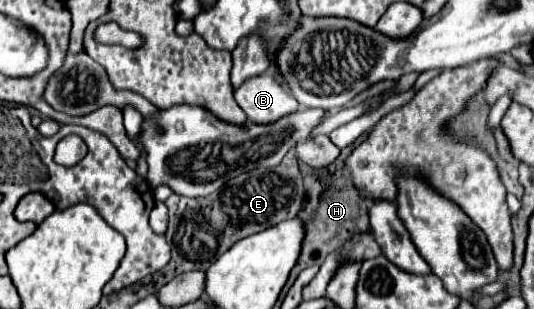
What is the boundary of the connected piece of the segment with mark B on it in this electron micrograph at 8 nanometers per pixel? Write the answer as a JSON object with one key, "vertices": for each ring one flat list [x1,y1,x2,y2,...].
{"vertices":[[271,74,255,76,243,84,235,90,235,100,253,124,277,122,277,118,299,110,297,100]]}

